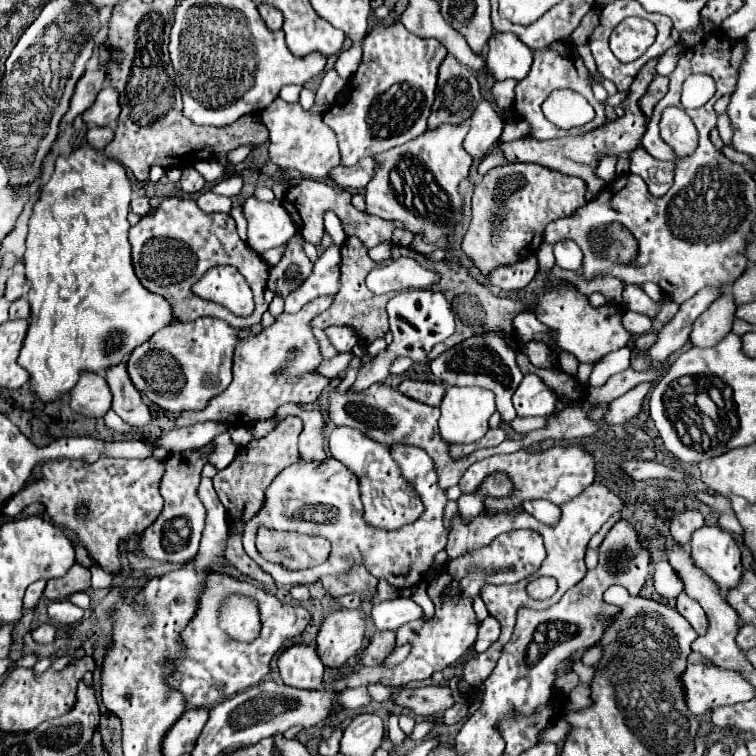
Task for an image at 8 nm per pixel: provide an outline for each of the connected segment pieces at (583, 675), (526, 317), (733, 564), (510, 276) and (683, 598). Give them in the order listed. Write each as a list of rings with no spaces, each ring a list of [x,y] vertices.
[[[578,658],[574,660],[574,672],[580,676],[580,682],[582,682],[582,684],[592,684],[592,680],[594,680],[594,676],[596,676],[596,668],[582,664]]]
[[[524,310],[524,312],[520,312],[518,316],[514,316],[512,326],[514,326],[516,336],[518,336],[522,342],[528,342],[536,332],[544,332],[544,324],[540,324],[530,310]]]
[[[702,526],[692,534],[690,550],[694,564],[702,568],[722,592],[740,582],[740,548],[730,532],[722,530],[720,526]]]
[[[530,256],[530,258],[520,260],[518,264],[502,266],[494,270],[490,274],[490,284],[500,290],[520,290],[534,278],[536,272],[540,272],[540,264],[536,256]]]
[[[680,594],[678,598],[676,598],[676,610],[692,624],[692,628],[698,632],[698,634],[704,634],[706,632],[706,614],[704,614],[704,610],[702,610],[702,606],[694,600],[694,598],[690,598],[688,594]]]

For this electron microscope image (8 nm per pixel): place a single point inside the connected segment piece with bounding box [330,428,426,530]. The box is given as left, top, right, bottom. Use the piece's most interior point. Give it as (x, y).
(390, 501)

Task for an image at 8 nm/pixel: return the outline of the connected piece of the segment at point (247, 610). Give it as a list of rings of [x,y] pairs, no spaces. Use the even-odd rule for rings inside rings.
[[[230,596],[220,612],[220,626],[236,640],[252,640],[260,632],[258,608],[252,598]]]

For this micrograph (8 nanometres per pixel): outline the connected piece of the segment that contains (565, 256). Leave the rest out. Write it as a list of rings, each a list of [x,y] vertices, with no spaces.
[[[570,240],[556,242],[554,256],[556,256],[556,264],[566,270],[578,270],[582,266],[582,258],[584,258],[580,246],[576,246],[576,242],[570,242]]]

